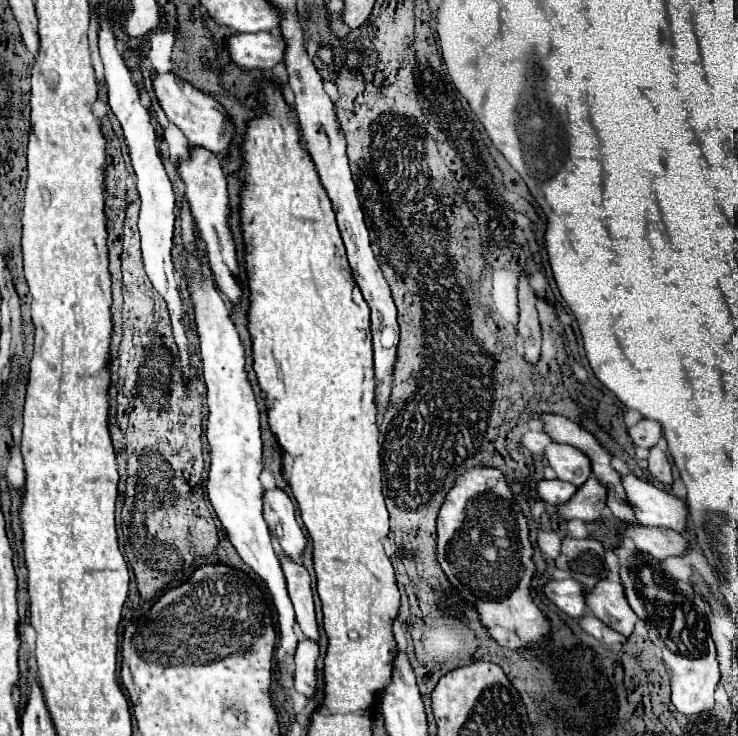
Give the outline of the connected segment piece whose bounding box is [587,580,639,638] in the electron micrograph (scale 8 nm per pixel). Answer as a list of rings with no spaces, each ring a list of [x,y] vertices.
[[[611,580],[599,582],[599,586],[587,592],[587,606],[601,622],[611,626],[625,638],[631,636],[639,620],[637,614],[627,604],[623,586],[619,582],[611,582]]]

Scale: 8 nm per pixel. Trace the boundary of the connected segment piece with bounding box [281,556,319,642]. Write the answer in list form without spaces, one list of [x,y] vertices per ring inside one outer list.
[[[281,558],[281,566],[287,578],[287,588],[291,602],[295,606],[297,622],[305,634],[305,638],[319,642],[319,626],[315,618],[315,604],[313,604],[313,592],[311,592],[311,576],[305,570],[303,564],[291,562],[291,558]]]

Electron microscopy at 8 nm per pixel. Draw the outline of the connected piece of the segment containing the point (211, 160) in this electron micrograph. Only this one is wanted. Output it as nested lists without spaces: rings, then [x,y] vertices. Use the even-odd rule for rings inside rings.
[[[191,148],[191,158],[181,160],[179,180],[185,184],[185,194],[187,194],[189,204],[191,204],[195,228],[207,246],[207,256],[209,256],[217,286],[233,306],[239,306],[243,290],[237,282],[239,262],[237,262],[235,240],[233,240],[233,234],[229,230],[229,194],[227,194],[227,180],[225,180],[225,174],[221,170],[221,162],[215,158],[215,154],[207,154],[207,150]]]

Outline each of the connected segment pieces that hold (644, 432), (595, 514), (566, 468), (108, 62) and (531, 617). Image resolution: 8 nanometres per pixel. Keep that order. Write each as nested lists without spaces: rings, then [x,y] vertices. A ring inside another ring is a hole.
[[[641,420],[633,428],[629,428],[629,436],[633,438],[635,446],[641,448],[653,448],[661,438],[661,424],[655,420]]]
[[[591,476],[567,504],[559,506],[559,514],[565,520],[579,518],[583,522],[593,522],[599,520],[605,504],[607,504],[607,490],[595,476]]]
[[[553,442],[545,448],[545,458],[549,466],[557,472],[559,480],[581,486],[591,476],[591,460],[575,446]]]
[[[109,6],[101,8],[99,24],[101,24],[99,54],[101,54],[101,60],[105,64],[105,82],[107,82],[107,88],[109,88],[109,106],[111,106],[111,110],[115,112],[115,116],[119,118],[119,122],[123,126],[125,142],[131,148],[131,164],[133,164],[133,170],[135,170],[135,176],[137,176],[137,190],[139,190],[139,198],[141,198],[139,232],[141,232],[143,266],[145,266],[145,272],[147,272],[151,284],[155,286],[155,290],[167,302],[173,336],[175,336],[175,342],[177,342],[177,348],[179,348],[183,382],[185,382],[185,388],[189,388],[189,382],[193,378],[193,370],[191,370],[191,352],[189,352],[189,340],[187,340],[187,322],[183,320],[183,300],[179,296],[179,286],[177,286],[177,280],[175,280],[175,268],[173,268],[173,260],[171,260],[173,224],[175,224],[175,194],[173,194],[171,180],[165,172],[165,166],[161,162],[157,144],[155,144],[157,136],[155,136],[155,128],[151,124],[149,110],[141,104],[137,86],[131,80],[131,72],[127,70],[127,66],[121,58],[121,52],[115,46],[115,34],[113,34],[111,20],[109,20]]]
[[[483,466],[483,468],[465,470],[463,474],[457,476],[453,488],[451,488],[451,490],[447,492],[447,496],[445,496],[445,502],[443,502],[443,506],[441,506],[441,510],[439,510],[439,518],[437,518],[437,562],[439,562],[439,566],[443,568],[443,572],[445,572],[445,576],[449,578],[449,582],[457,588],[457,592],[459,592],[467,602],[471,602],[471,604],[475,606],[475,610],[479,612],[479,622],[489,630],[491,638],[493,638],[499,646],[507,646],[509,650],[525,650],[525,648],[531,648],[533,644],[543,642],[543,640],[551,634],[551,624],[549,624],[549,620],[545,618],[545,614],[539,610],[539,606],[537,606],[537,604],[533,602],[533,598],[531,598],[531,580],[533,580],[533,576],[535,576],[535,562],[533,562],[533,544],[531,544],[531,540],[529,540],[529,524],[527,524],[527,518],[525,518],[525,514],[521,512],[521,508],[519,508],[513,492],[511,492],[511,486],[509,486],[509,482],[507,482],[507,478],[505,478],[505,474],[503,474],[501,470],[497,470],[497,468],[485,468],[485,466]],[[511,636],[517,636],[519,642],[509,642]]]

